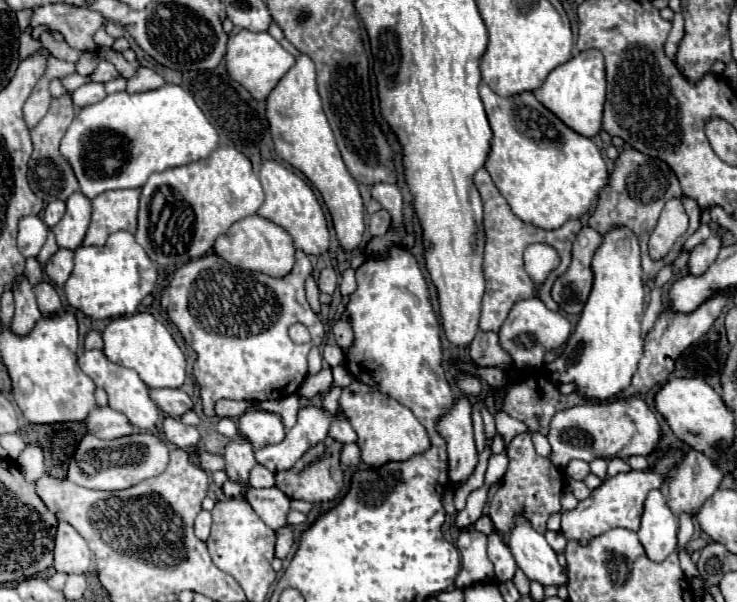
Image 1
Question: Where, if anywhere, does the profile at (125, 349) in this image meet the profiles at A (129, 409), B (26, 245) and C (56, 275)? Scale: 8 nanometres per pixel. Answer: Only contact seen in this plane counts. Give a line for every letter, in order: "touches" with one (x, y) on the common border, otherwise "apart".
A: touches (125, 367)
B: apart
C: apart

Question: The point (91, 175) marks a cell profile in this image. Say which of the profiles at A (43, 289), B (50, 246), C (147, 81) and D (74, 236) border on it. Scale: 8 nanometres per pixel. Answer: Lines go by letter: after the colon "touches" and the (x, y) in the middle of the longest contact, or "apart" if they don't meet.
A: apart
B: apart
C: touches (145, 90)
D: touches (85, 195)

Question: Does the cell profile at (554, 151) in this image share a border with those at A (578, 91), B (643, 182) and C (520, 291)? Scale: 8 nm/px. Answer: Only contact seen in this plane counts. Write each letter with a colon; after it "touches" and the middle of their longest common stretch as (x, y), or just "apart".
A: touches (560, 118)
B: touches (603, 189)
C: touches (515, 214)

